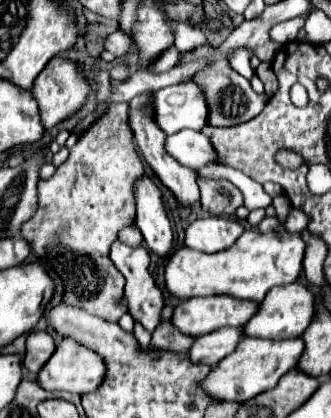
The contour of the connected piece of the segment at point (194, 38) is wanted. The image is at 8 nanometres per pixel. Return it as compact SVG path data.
M167 18L167 24L169 28L173 30L173 36L175 36L175 46L179 52L187 52L191 48L197 48L199 44L205 44L207 38L203 34L201 28L197 28L197 32L189 32L189 24L183 24L183 22L177 22L177 20L171 20Z

